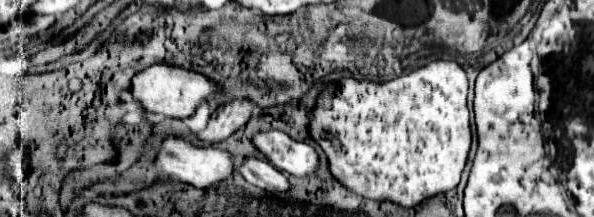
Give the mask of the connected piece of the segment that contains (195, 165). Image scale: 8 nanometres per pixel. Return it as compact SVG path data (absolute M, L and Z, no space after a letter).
M168 136L160 144L160 152L154 158L154 166L168 174L170 178L196 186L196 188L208 188L210 184L228 180L232 176L232 158L228 152L222 152L218 148L204 148L204 146L192 146L188 140L180 136Z

